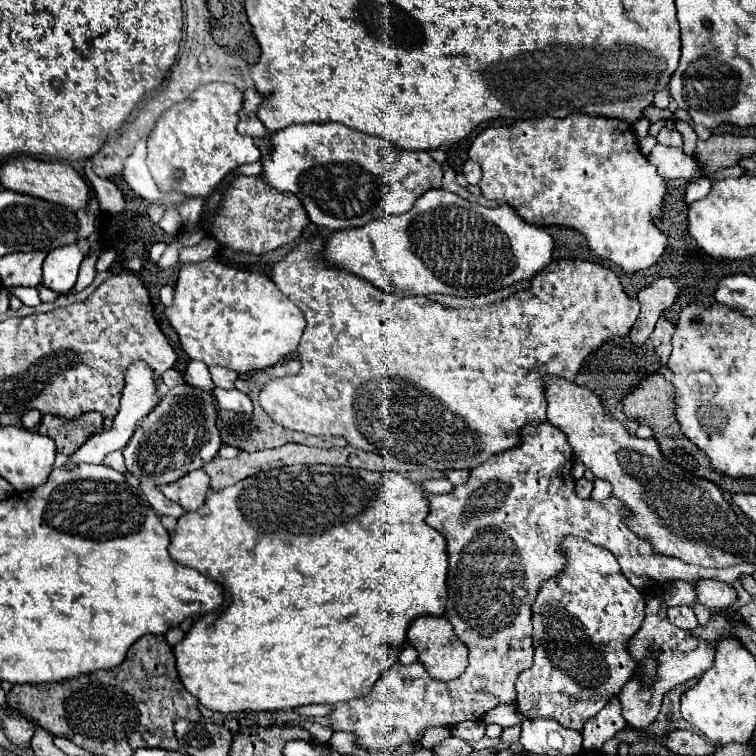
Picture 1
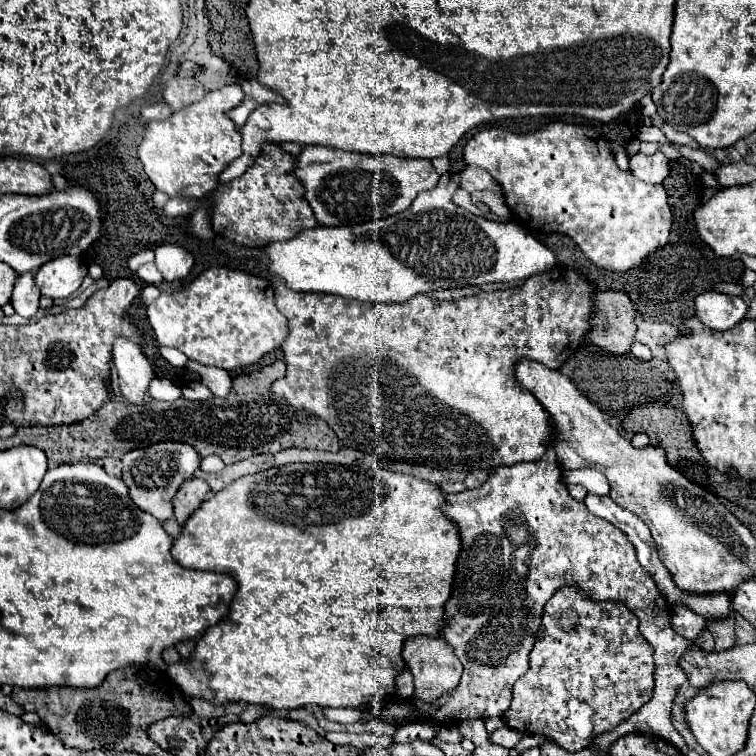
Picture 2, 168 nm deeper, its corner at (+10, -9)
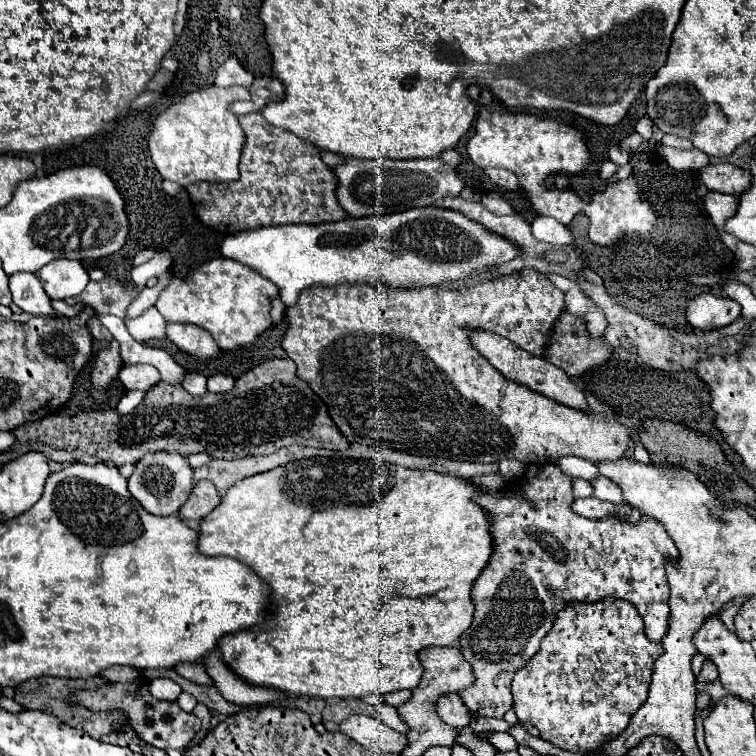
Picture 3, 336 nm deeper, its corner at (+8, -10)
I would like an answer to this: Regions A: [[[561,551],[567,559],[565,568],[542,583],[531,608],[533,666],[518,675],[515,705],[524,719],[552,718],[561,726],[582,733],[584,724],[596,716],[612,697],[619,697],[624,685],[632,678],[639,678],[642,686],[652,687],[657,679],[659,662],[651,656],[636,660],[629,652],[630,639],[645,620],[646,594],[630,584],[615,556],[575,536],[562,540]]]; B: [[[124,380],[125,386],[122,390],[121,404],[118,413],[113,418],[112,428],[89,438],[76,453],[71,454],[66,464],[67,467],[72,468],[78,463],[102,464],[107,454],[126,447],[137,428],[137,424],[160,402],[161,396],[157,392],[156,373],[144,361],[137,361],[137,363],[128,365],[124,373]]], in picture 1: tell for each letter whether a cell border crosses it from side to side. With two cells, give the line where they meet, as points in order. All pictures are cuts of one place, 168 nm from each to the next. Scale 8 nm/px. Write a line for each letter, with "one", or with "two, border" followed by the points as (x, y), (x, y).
A: one
B: one

